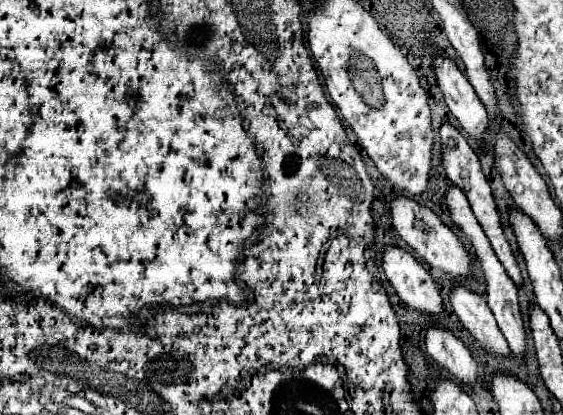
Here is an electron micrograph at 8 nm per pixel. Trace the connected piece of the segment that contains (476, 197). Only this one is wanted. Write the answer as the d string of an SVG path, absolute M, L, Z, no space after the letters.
M445 122L445 124L441 126L441 132L439 132L439 134L441 134L443 166L445 166L447 178L463 190L463 194L467 196L469 206L471 206L471 210L473 210L477 222L481 224L485 236L489 238L489 242L491 242L491 246L493 246L493 250L495 250L499 262L505 266L507 276L517 284L517 288L521 288L521 286L523 286L523 276L521 276L521 270L519 270L519 266L517 266L517 262L515 262L515 256L513 256L513 252L511 252L511 246L509 246L509 242L507 242L507 238L505 238L505 234L503 234L503 226L501 226L501 220L499 220L499 210L497 210L497 204L495 204L495 200L493 200L489 182L487 182L487 178L483 176L483 170L481 170L481 164L479 164L479 158L477 158L475 150L467 144L467 140L463 138L463 134L457 132L449 122Z

